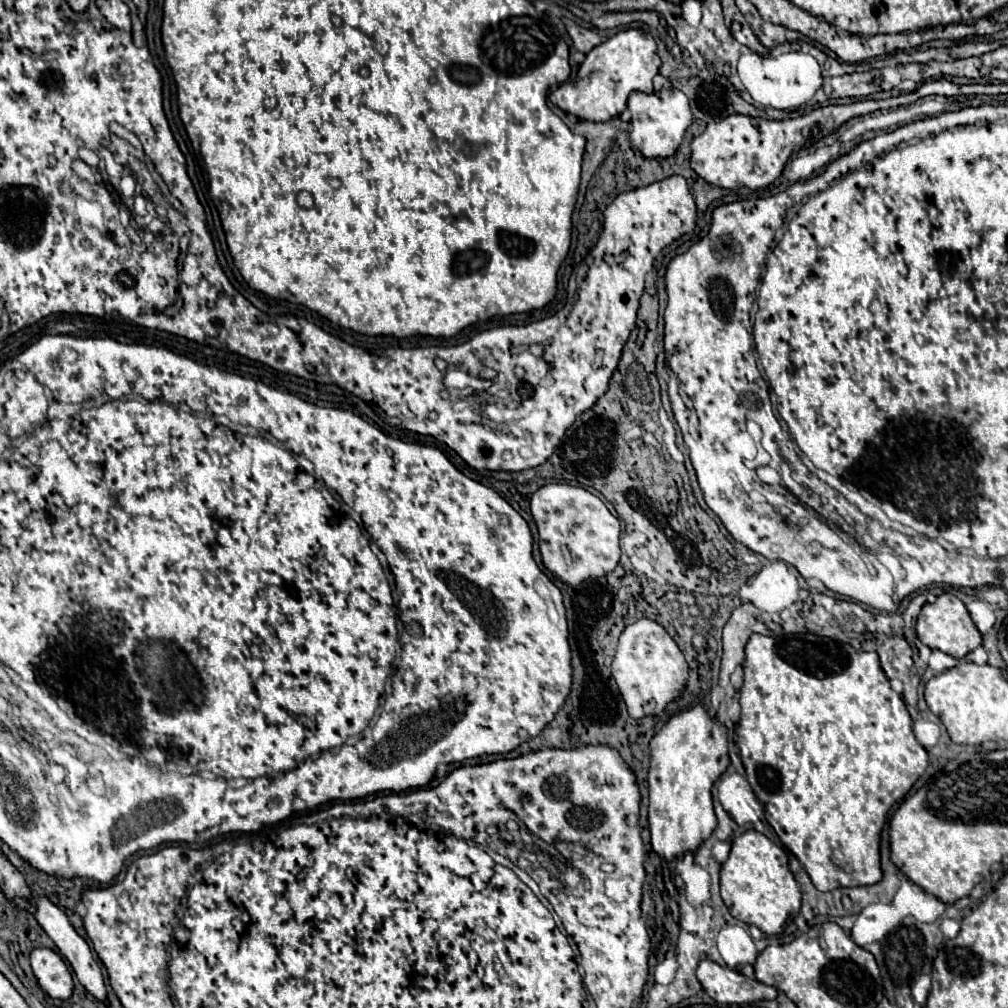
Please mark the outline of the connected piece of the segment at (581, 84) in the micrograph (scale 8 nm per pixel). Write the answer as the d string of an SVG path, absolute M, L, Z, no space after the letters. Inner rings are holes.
M628 28L598 44L586 54L576 74L578 80L568 80L552 90L550 100L560 110L590 122L608 122L620 116L628 104L628 96L636 90L652 92L652 78L660 70L660 56L656 54L656 42L640 28Z

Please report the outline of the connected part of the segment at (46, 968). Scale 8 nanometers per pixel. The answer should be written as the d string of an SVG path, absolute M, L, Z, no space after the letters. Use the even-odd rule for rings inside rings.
M34 948L30 954L34 976L38 978L44 992L52 998L68 998L72 994L72 974L64 958L52 948Z

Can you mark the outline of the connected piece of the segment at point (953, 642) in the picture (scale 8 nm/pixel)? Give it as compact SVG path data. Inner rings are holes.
M946 592L940 594L934 604L922 606L922 612L920 612L918 622L916 622L916 634L918 634L920 642L926 644L928 648L938 648L938 650L942 650L958 660L982 644L982 634L974 626L964 602L952 594L946 594Z

